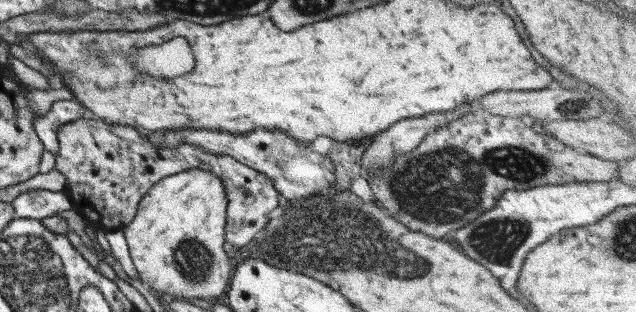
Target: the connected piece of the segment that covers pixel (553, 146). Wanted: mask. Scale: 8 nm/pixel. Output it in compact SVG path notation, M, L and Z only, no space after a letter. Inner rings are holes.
M483 109L475 111L475 113L467 113L467 115L461 115L461 119L455 119L451 121L447 127L439 129L439 131L433 131L433 133L427 135L425 139L409 154L399 154L397 158L390 164L389 168L383 167L379 174L366 174L364 176L368 181L371 191L373 191L374 198L380 202L394 219L401 221L409 230L413 232L422 232L432 236L436 239L441 239L445 234L449 234L452 230L459 230L461 227L473 222L476 218L479 218L485 211L489 210L491 206L496 203L496 200L509 190L526 190L541 186L549 186L555 184L569 184L573 182L579 183L599 183L609 182L611 180L619 179L619 162L616 160L604 160L585 153L579 149L573 149L567 147L565 144L557 141L551 135L535 134L527 124L523 122L523 119L519 117L505 117L501 115L493 115L487 113Z

